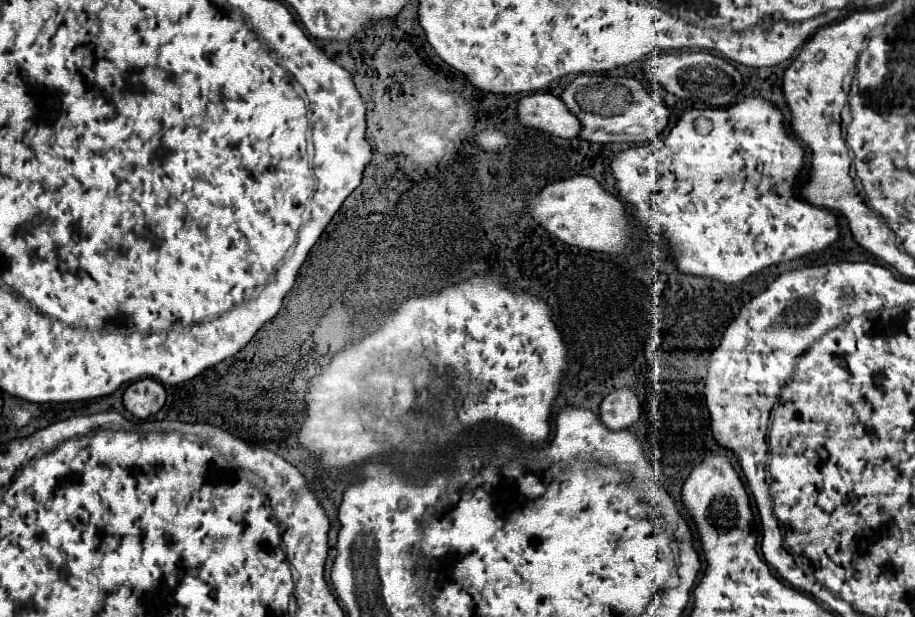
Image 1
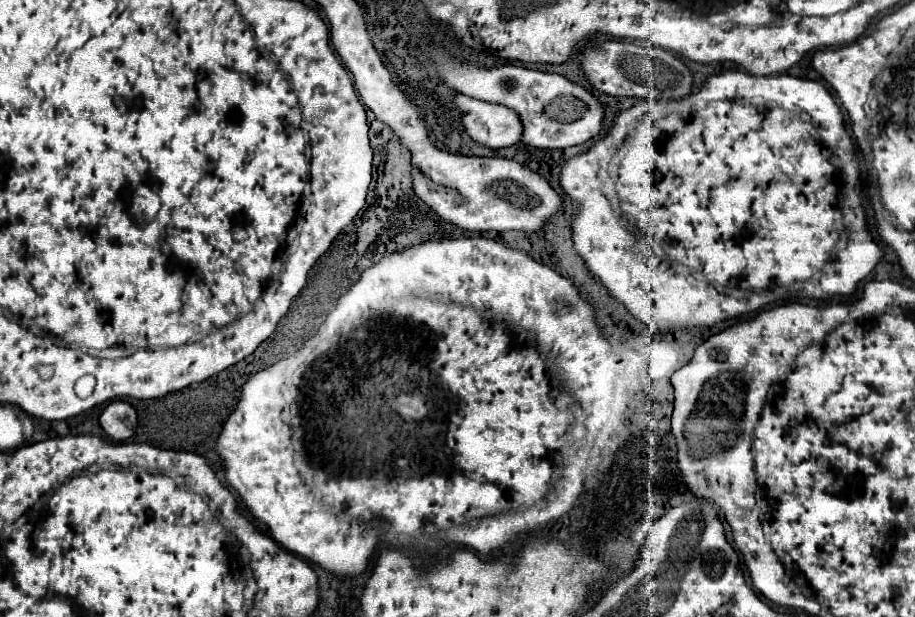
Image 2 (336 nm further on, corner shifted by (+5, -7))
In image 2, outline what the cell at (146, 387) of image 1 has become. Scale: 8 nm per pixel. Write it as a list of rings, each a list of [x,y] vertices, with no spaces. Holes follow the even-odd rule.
[[[111,401],[105,411],[99,417],[99,423],[103,431],[115,439],[115,441],[125,441],[135,433],[137,427],[137,411],[131,403],[127,401]]]

